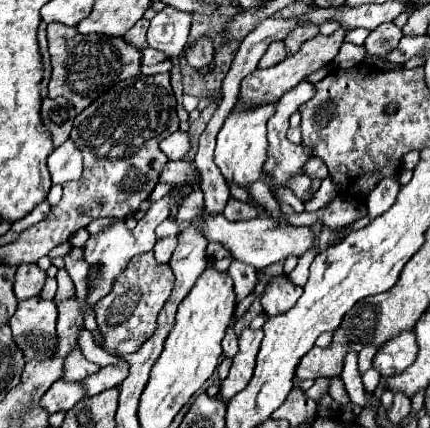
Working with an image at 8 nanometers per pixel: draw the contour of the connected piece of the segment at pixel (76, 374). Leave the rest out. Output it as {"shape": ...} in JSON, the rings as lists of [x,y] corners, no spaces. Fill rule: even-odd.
{"shape":[[[74,346],[74,348],[68,352],[68,356],[64,358],[64,376],[62,376],[62,380],[64,380],[64,382],[78,382],[78,380],[86,378],[88,374],[94,374],[98,368],[100,368],[100,366],[88,362],[88,360],[84,358],[82,350],[80,350],[78,346]]]}

